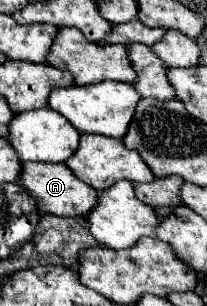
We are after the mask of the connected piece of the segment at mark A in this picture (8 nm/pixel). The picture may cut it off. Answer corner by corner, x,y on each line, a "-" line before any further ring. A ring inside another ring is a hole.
23,163
23,187
31,197
35,197
41,213
61,217
87,217
97,203
97,191
91,185
79,181
63,163

